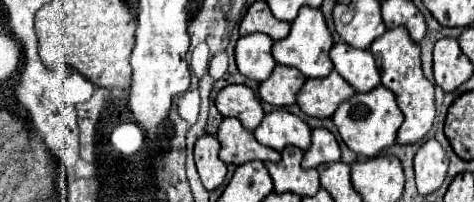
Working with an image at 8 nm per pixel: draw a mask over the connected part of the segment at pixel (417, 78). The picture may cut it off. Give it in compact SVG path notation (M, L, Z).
M395 27L395 29L387 29L379 39L375 39L369 47L369 51L373 53L377 65L379 65L379 73L381 73L381 83L393 91L399 109L405 115L403 125L397 131L397 141L399 143L417 143L419 139L423 139L423 135L431 129L433 125L433 117L435 117L435 99L433 99L433 83L429 83L421 71L421 59L419 59L419 45L415 41L411 41L411 37L407 35L407 29Z

